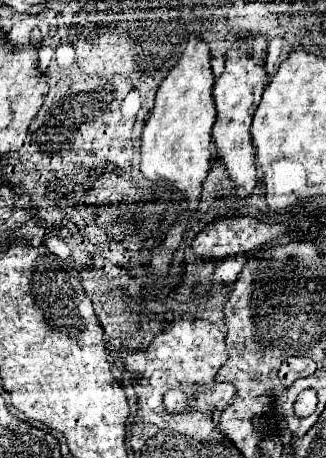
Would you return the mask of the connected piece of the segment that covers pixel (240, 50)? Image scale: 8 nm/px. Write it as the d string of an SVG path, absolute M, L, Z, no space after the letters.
M250 35L250 43L234 45L226 53L226 69L222 77L214 83L214 105L216 105L216 123L212 129L216 157L226 167L232 183L236 185L236 199L244 199L252 193L258 183L258 171L252 161L252 143L250 143L250 123L258 107L260 95L266 85L266 39L262 35Z

